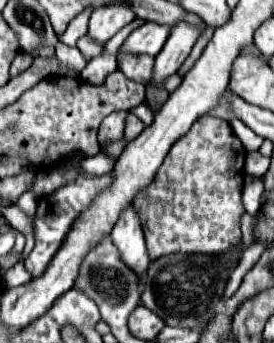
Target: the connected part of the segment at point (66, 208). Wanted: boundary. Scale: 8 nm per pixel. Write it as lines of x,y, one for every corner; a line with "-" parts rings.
80,174
74,182
58,188
50,196
42,196
38,200
38,210
36,210
36,218
34,218
34,238
36,238
36,244
34,244
34,250
28,254
28,258
24,260
24,264
26,264
26,268
28,268
28,272
32,276
40,276
44,272
44,268
48,266
48,262
52,260
56,250
60,248
60,244
62,244
64,236
68,234
68,228
72,226
76,216
80,216
80,212
90,206
94,196
104,186
108,186
110,182
112,182
112,174
106,174
106,176
100,176
100,178

